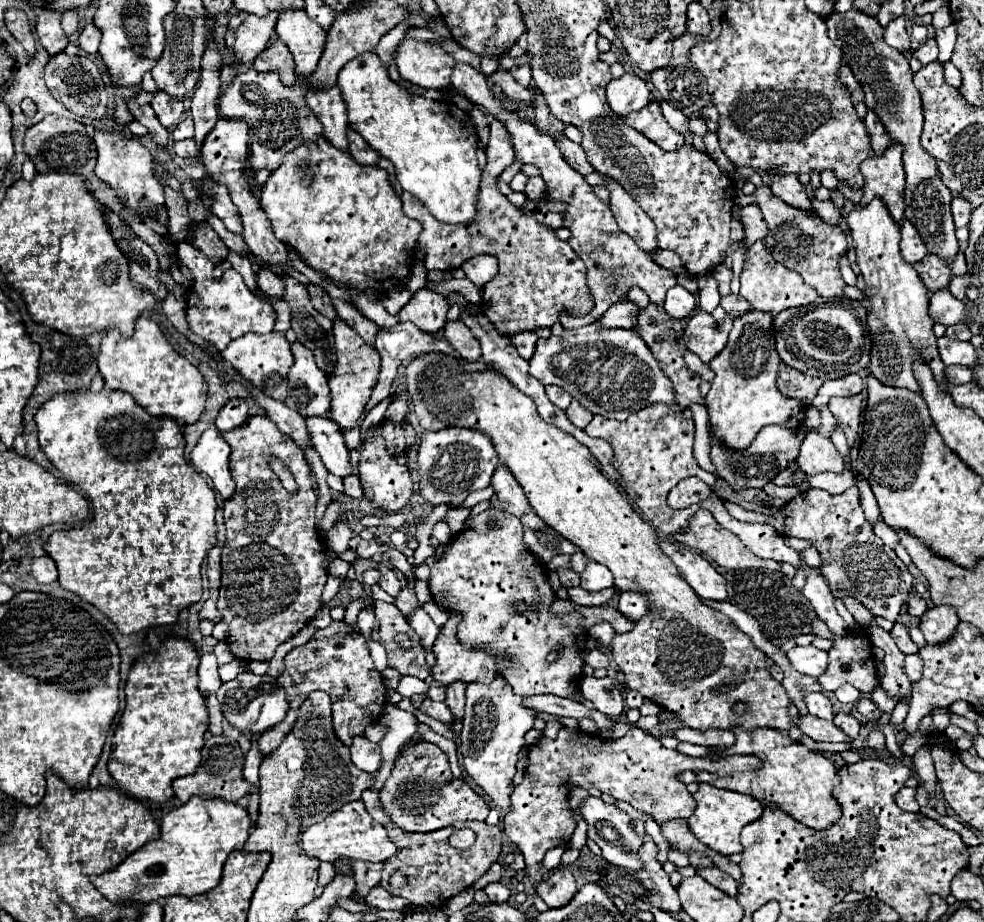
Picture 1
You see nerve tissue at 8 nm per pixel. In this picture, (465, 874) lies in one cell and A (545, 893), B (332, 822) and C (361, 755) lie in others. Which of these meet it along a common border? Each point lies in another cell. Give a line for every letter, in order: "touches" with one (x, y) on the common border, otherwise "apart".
A: apart
B: touches (393, 843)
C: apart

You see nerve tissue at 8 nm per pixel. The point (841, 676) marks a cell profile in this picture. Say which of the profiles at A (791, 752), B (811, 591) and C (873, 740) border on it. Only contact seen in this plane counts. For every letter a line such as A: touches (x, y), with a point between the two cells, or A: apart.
A: apart
B: touches (828, 628)
C: apart

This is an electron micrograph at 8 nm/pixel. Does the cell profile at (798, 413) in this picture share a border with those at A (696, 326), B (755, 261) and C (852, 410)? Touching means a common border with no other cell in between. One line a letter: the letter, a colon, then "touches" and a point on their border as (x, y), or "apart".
A: touches (726, 342)
B: touches (763, 311)
C: apart

